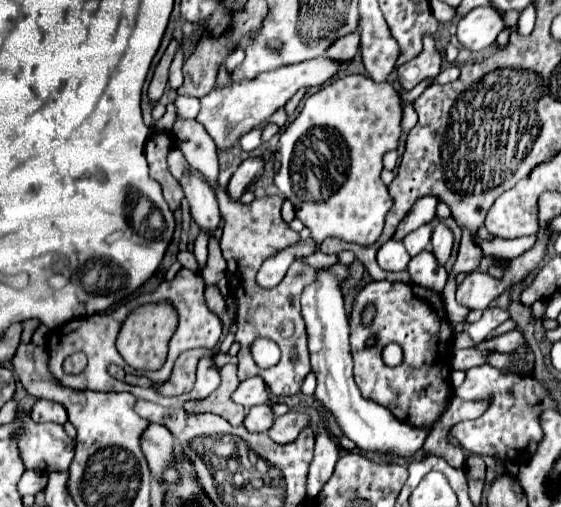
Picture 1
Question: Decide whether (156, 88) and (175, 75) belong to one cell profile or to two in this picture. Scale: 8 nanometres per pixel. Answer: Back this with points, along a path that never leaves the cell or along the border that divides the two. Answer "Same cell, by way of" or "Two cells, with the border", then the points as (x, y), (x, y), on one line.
Two cells, with the border (168, 86), (169, 68), (171, 62), (173, 61), (173, 58), (176, 56), (176, 53), (179, 51), (179, 48), (181, 47)

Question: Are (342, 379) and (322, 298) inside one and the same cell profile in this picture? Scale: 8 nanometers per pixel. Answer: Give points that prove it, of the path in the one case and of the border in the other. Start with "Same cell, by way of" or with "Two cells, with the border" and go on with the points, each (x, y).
Same cell, by way of (331, 339)

